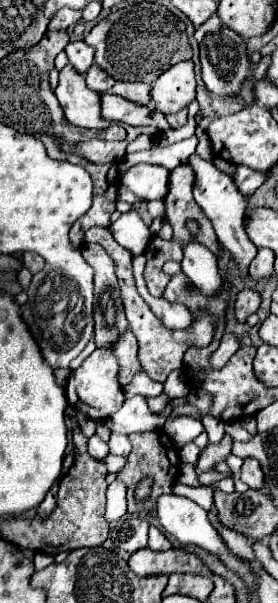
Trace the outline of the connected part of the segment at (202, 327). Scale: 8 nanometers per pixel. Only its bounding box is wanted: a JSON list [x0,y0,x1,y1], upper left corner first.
[85,227,216,383]

